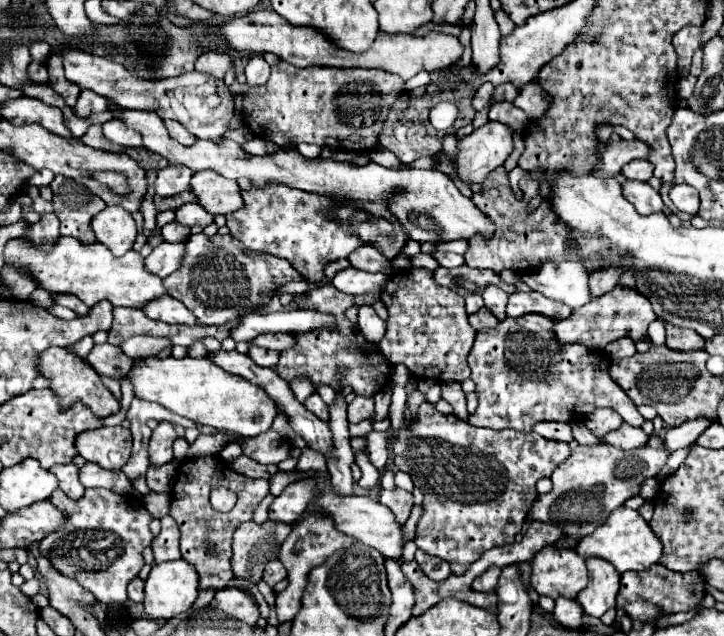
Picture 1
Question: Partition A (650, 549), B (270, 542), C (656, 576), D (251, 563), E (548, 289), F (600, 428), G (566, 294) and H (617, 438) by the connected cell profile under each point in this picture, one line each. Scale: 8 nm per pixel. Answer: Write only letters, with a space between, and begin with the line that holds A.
A
B D
C
E G
F
H

